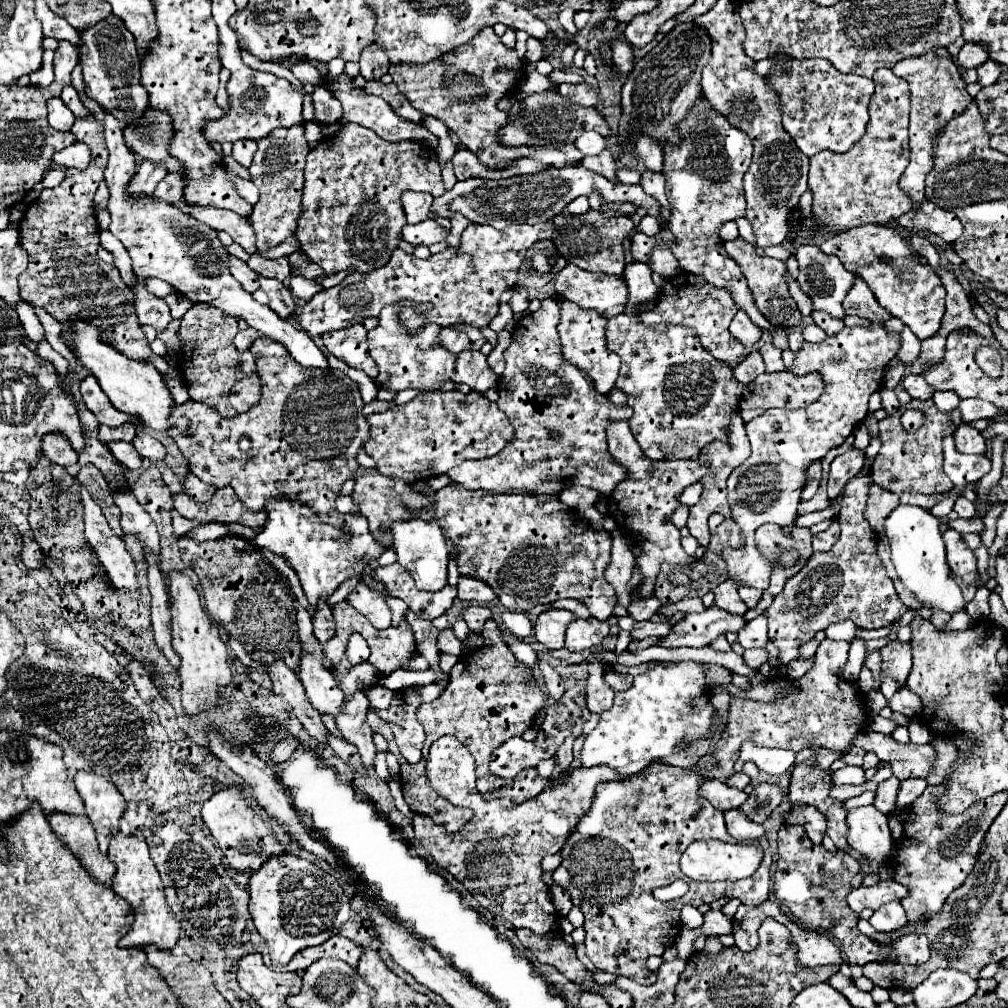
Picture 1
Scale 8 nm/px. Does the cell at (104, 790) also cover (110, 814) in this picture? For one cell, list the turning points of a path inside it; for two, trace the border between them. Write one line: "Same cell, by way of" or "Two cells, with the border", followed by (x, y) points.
Same cell, by way of (105, 802)

